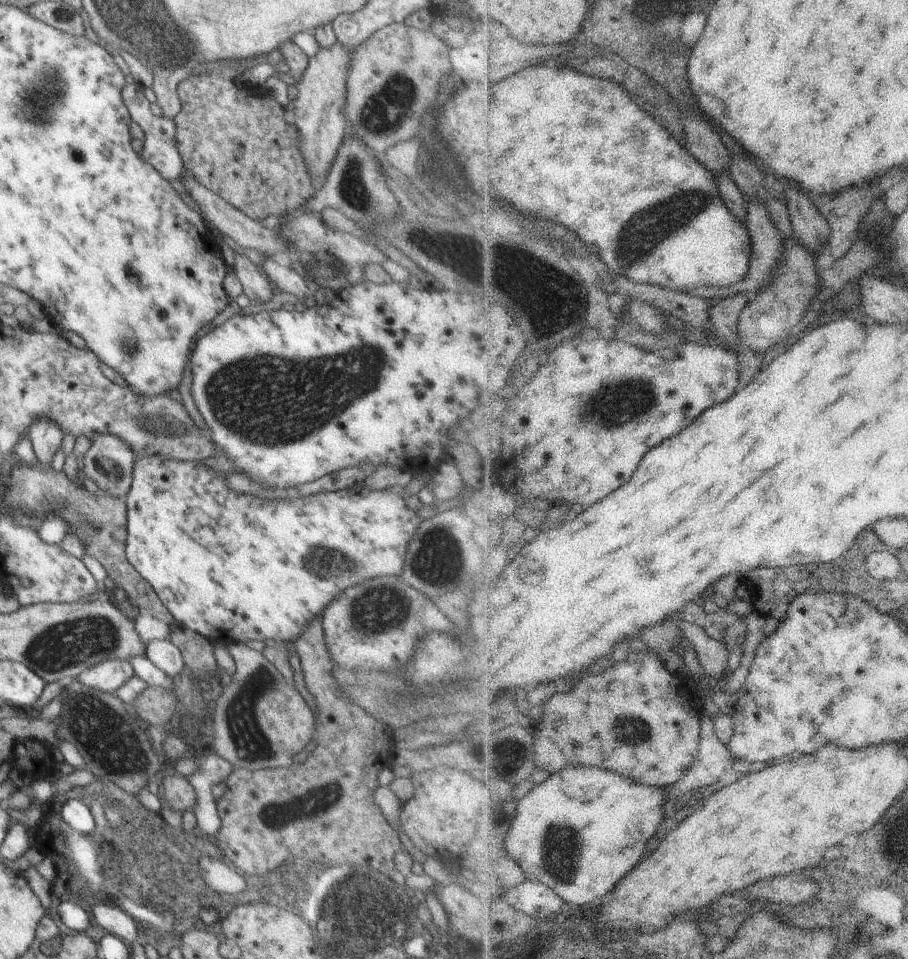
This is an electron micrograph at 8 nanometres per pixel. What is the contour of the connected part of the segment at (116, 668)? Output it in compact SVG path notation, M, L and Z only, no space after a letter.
M106 660L96 666L74 673L74 679L80 684L98 688L106 693L115 693L126 680L135 676L135 671L129 661Z

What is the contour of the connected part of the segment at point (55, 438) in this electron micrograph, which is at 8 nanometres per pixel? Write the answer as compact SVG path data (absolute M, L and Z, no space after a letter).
M36 417L30 424L27 434L33 444L37 461L50 466L52 457L58 453L64 432L61 426L48 417Z

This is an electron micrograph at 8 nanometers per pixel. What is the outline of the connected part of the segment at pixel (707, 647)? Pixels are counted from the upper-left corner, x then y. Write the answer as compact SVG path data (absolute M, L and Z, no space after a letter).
M682 615L674 616L672 622L684 631L684 636L689 643L694 644L701 665L707 674L722 681L728 672L728 662L730 662L730 652L724 640L712 638L704 628L698 624L687 622Z

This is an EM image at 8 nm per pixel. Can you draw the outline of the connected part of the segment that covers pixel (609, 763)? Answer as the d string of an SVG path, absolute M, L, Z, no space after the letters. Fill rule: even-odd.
M649 648L636 653L630 650L624 662L615 662L606 672L580 681L570 692L557 692L545 703L543 718L533 734L536 766L554 775L582 764L620 772L622 776L646 786L664 787L680 782L688 776L701 752L704 698L696 691L684 674L669 672L655 650Z

